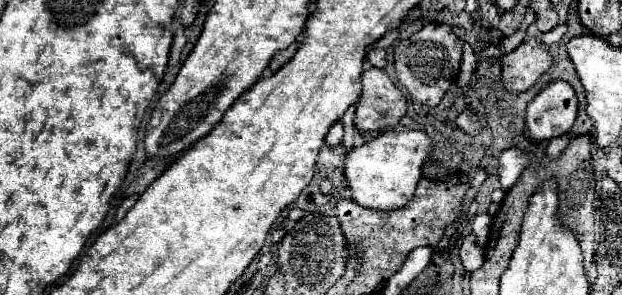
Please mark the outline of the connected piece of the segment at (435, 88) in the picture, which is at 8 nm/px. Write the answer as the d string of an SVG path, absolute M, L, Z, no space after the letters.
M429 22L417 34L397 44L395 76L399 84L407 88L413 102L413 110L417 114L425 116L429 114L431 108L435 108L441 102L443 94L459 74L461 52L463 52L463 38L459 38L453 32L453 26L447 22Z

